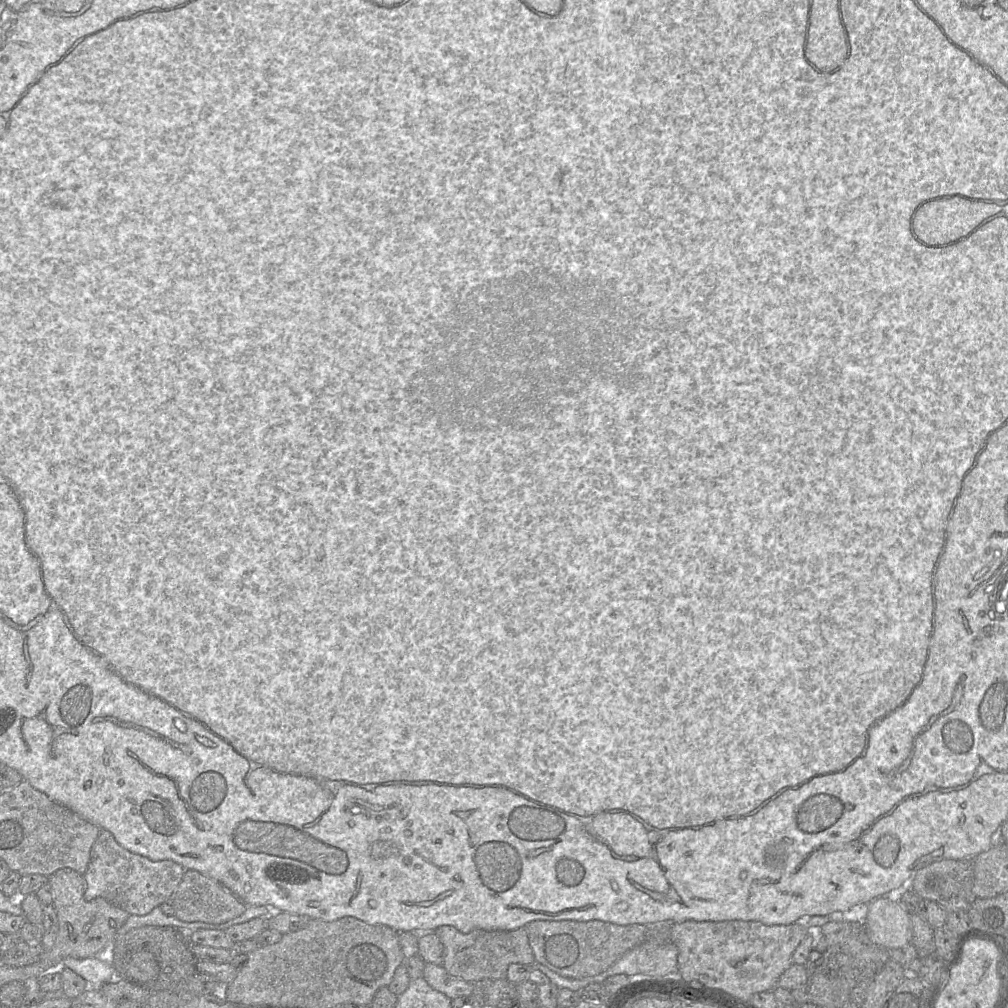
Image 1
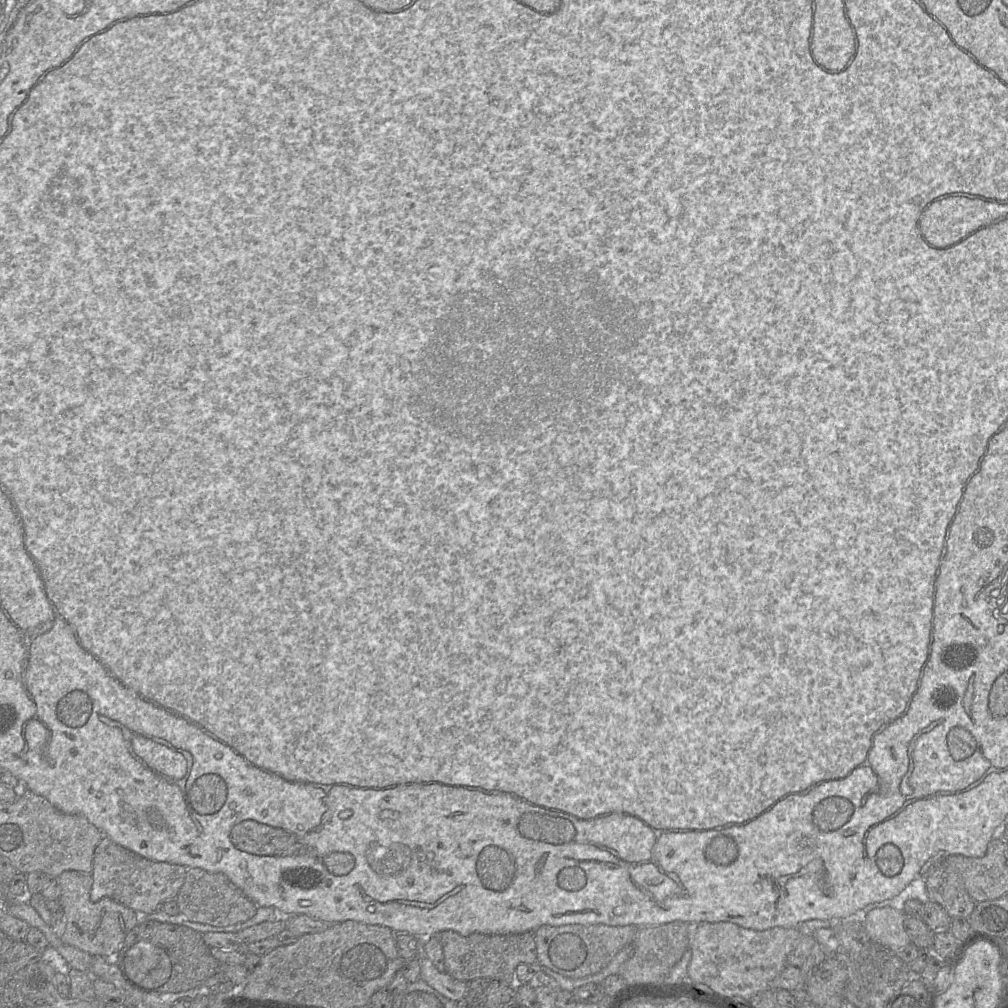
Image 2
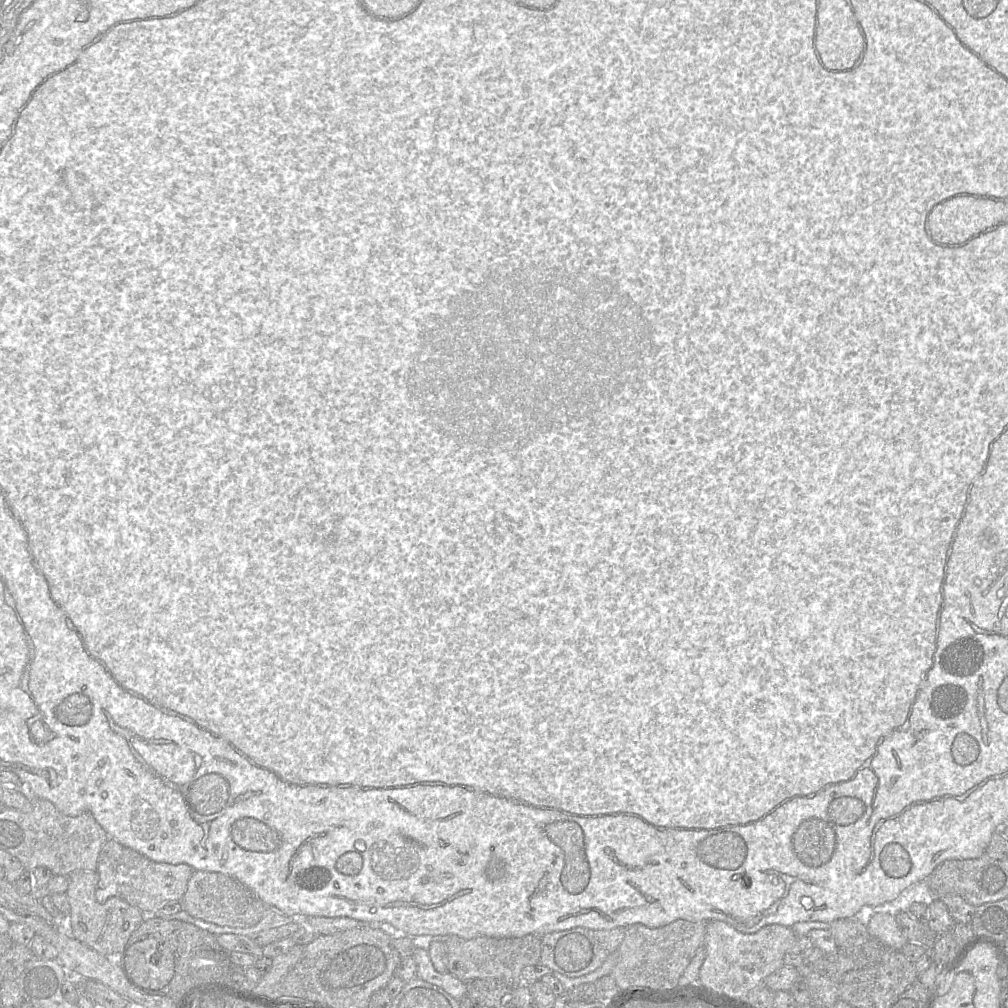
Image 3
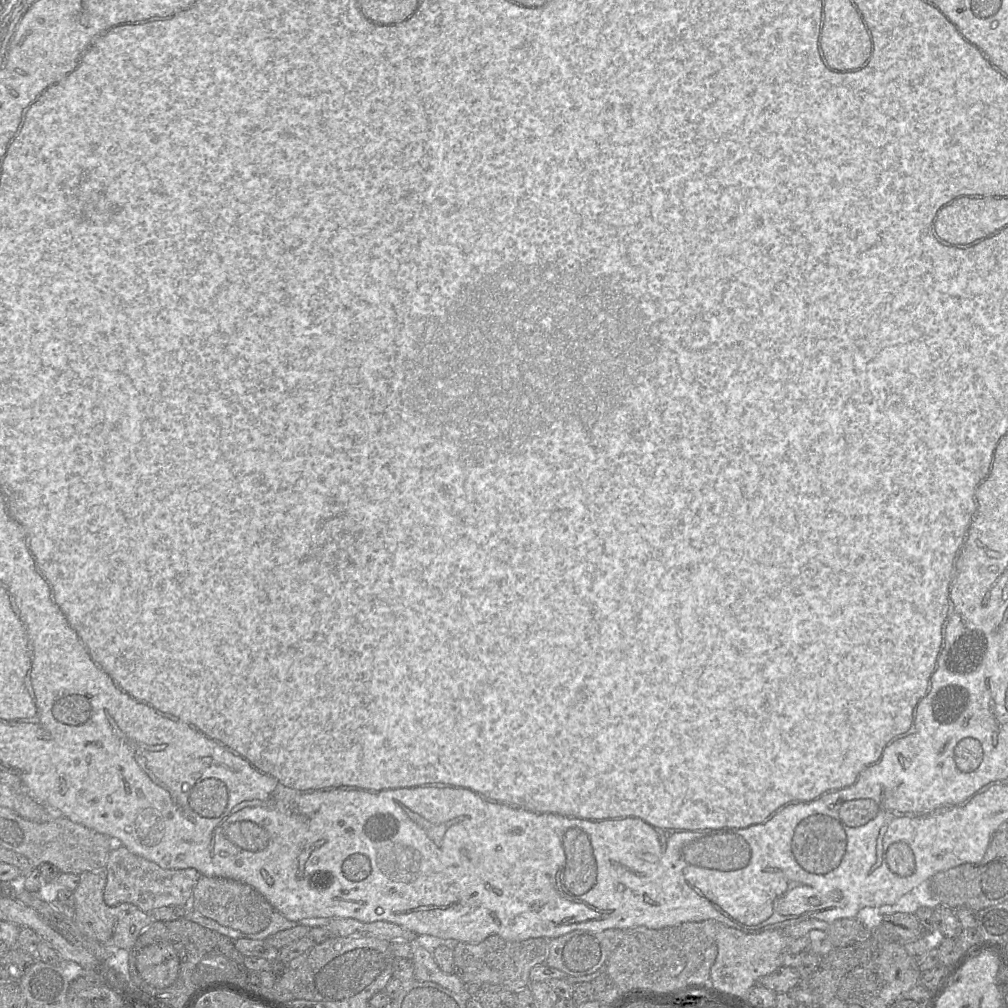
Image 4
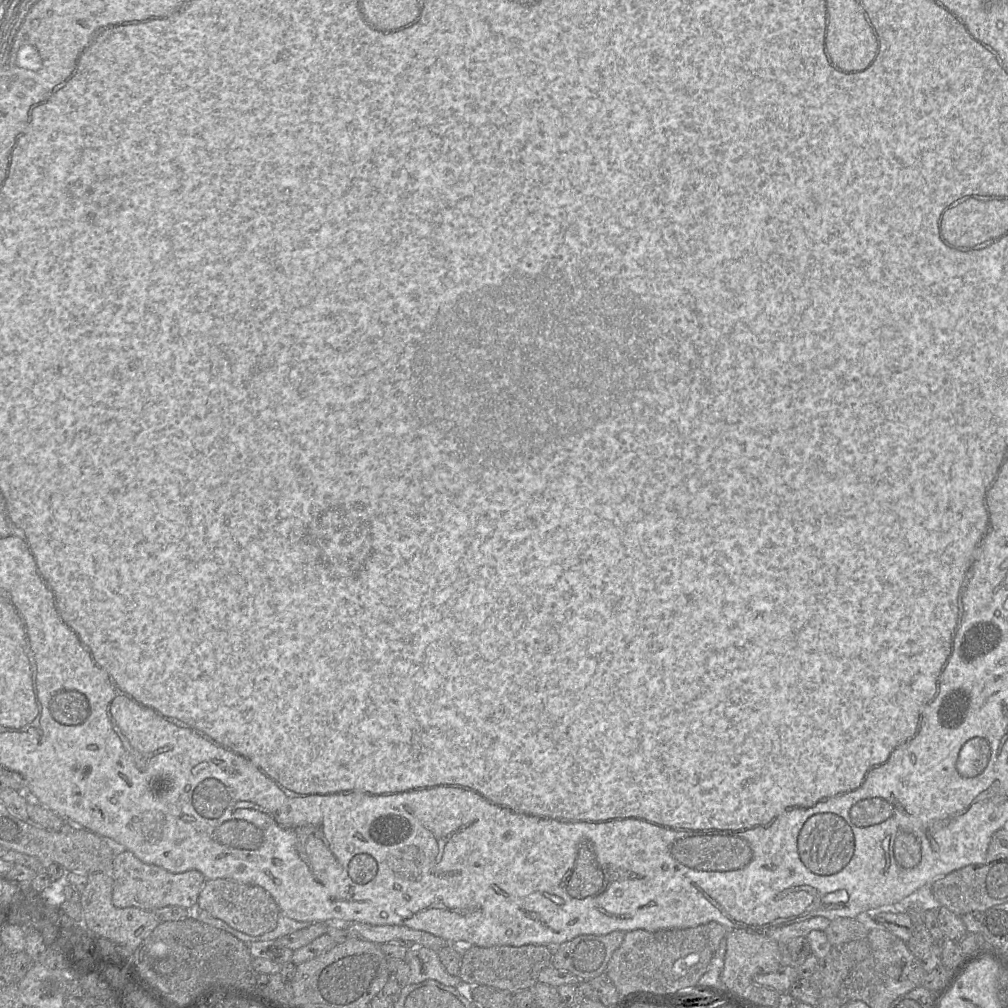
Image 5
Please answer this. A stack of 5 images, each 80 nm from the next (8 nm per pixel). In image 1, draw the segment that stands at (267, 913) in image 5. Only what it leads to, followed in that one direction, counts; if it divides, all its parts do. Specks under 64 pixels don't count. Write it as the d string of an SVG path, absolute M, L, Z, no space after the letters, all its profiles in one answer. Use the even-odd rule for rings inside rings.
M185 870L171 900L174 903L175 916L184 922L220 924L240 916L246 906L252 906L246 905L218 881L204 876L196 870Z

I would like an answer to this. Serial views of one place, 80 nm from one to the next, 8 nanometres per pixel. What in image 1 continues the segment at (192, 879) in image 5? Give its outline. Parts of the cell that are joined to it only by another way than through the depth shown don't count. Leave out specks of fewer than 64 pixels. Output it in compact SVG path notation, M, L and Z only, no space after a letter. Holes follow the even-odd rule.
M101 829L94 842L88 868L84 873L87 901L97 897L120 907L130 915L145 915L167 900L171 900L185 870L172 860L152 861L122 847L107 830Z

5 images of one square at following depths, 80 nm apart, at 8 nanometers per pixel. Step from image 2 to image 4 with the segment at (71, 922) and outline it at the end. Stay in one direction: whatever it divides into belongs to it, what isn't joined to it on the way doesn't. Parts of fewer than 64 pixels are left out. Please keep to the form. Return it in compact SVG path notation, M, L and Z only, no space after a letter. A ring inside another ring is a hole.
M105 870L83 872L79 875L79 884L73 891L75 899L74 922L86 936L108 946L130 950L139 935L151 924L152 917L130 903L108 906L103 898L106 881Z

